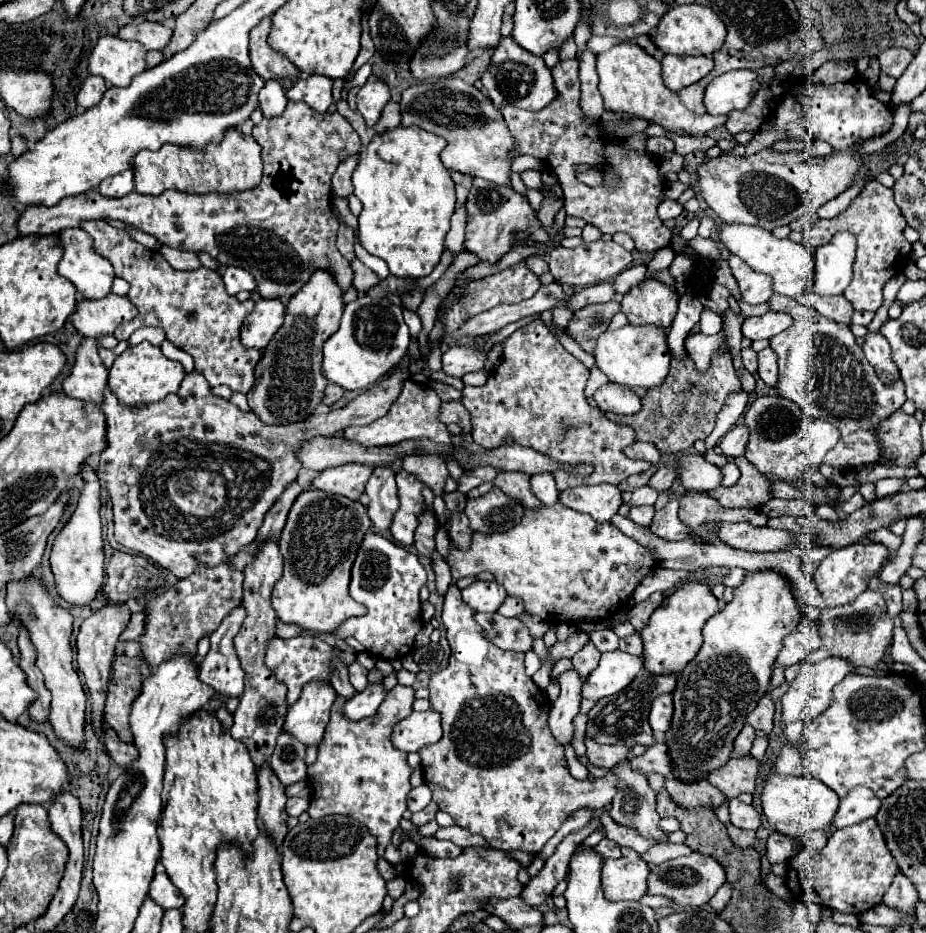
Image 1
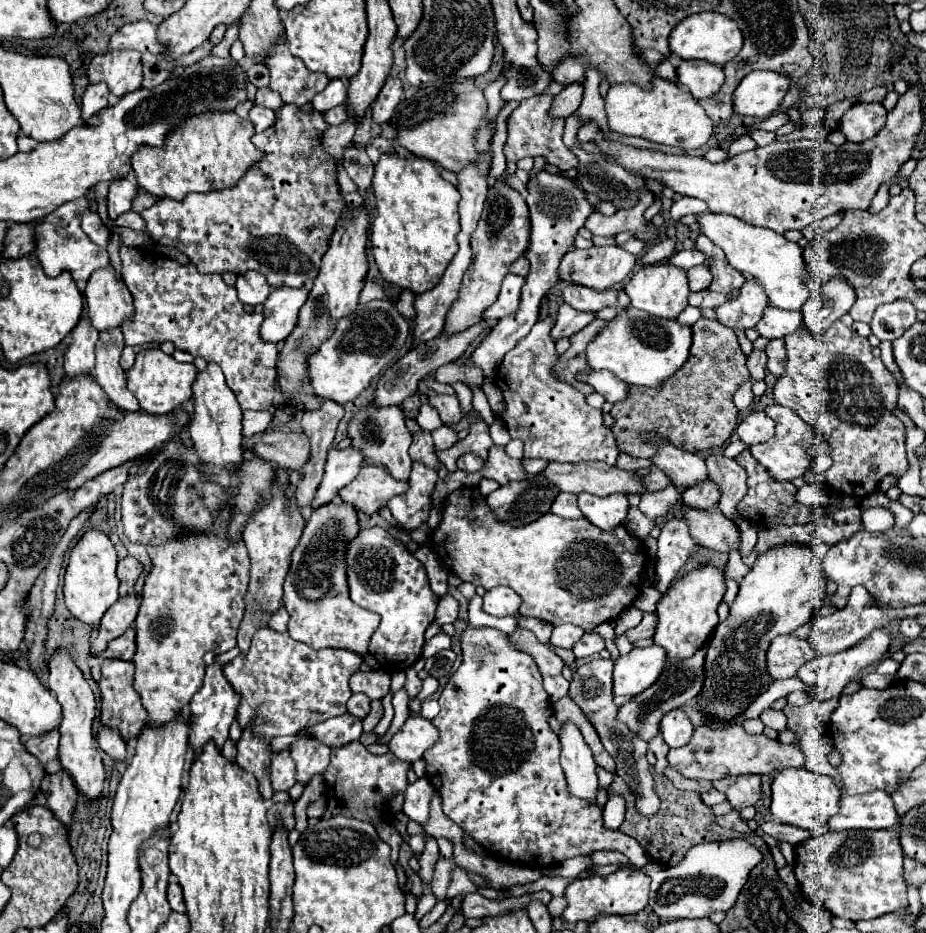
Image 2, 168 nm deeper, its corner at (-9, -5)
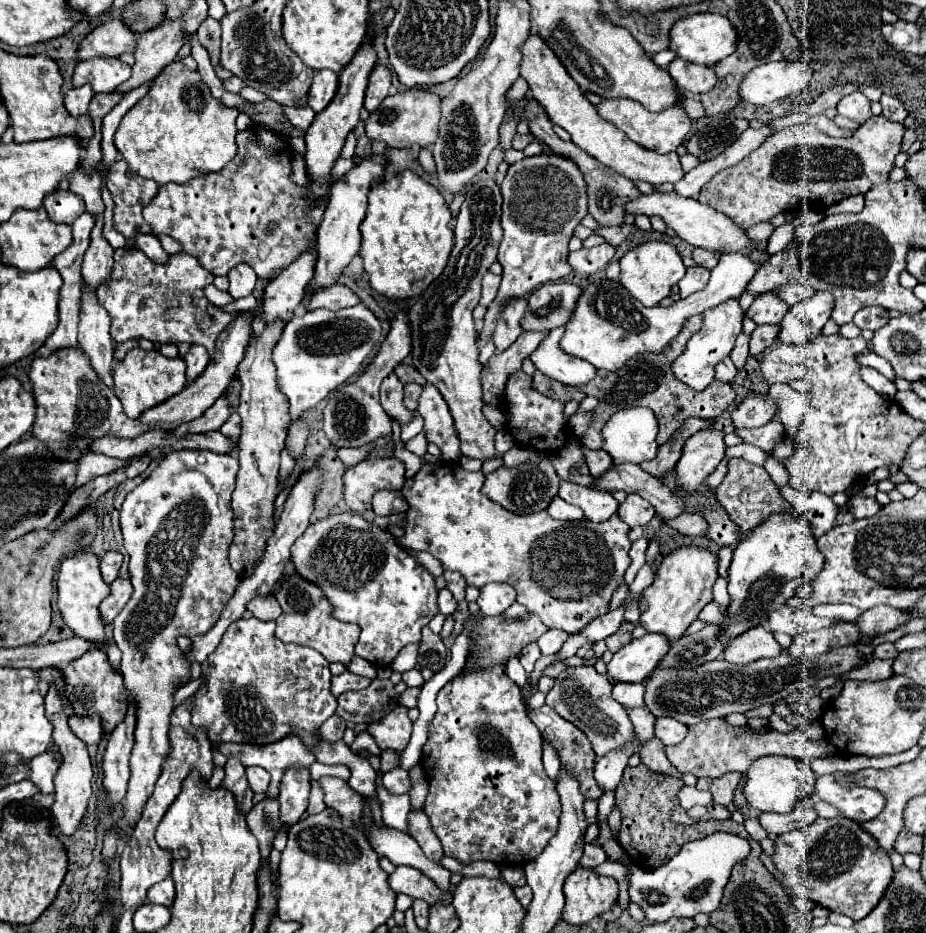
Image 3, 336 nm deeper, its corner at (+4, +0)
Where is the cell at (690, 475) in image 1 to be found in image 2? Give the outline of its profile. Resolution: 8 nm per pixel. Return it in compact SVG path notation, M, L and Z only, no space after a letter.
M668 443L658 447L658 455L652 459L652 463L662 469L678 489L688 489L708 479L706 463L700 455L676 449Z

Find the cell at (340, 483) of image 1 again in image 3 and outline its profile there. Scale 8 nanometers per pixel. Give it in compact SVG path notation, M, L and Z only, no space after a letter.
M395 456L365 460L345 472L345 502L353 512L371 508L371 498L379 490L401 490L405 484L405 464Z

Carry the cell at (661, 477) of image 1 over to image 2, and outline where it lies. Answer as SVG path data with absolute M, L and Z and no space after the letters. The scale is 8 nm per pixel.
M668 485L662 491L654 491L654 493L644 493L642 501L640 501L640 511L648 517L648 519L658 519L662 515L666 515L676 503L680 501L680 493L674 485Z

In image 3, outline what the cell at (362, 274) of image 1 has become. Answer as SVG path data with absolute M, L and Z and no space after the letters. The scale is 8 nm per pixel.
M333 284L333 286L327 286L323 290L317 290L315 294L309 294L303 300L303 306L307 312L311 308L313 310L317 310L317 308L343 310L343 308L351 308L355 304L359 304L359 298L347 286L341 286L341 284Z

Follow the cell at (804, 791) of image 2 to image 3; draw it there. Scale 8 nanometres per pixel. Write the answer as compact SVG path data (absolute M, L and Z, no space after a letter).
M787 756L757 758L745 774L743 796L759 812L791 812L801 798L813 794L815 780L817 780L815 772L809 768L807 762L799 758L787 758Z

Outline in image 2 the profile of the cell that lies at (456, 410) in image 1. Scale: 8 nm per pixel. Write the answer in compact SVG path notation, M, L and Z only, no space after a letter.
M438 395L434 399L430 399L430 403L438 409L440 413L440 419L444 425L450 425L450 423L458 423L464 415L462 415L462 407L460 407L460 401L458 397L450 397L450 395Z

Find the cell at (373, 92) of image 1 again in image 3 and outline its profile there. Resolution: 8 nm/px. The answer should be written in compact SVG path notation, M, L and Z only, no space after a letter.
M377 64L369 76L369 84L365 92L365 108L373 112L389 94L389 88L391 88L391 72L387 66Z

